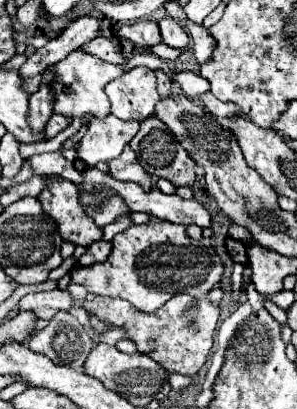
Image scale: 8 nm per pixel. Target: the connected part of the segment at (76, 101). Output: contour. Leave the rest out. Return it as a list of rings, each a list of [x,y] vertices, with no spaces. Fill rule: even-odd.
[[[83,49],[73,51],[69,57],[53,65],[53,95],[55,95],[55,113],[63,113],[67,117],[83,117],[83,113],[95,113],[97,117],[109,115],[109,101],[105,95],[105,85],[123,75],[121,65],[107,63],[95,55],[85,53]]]

